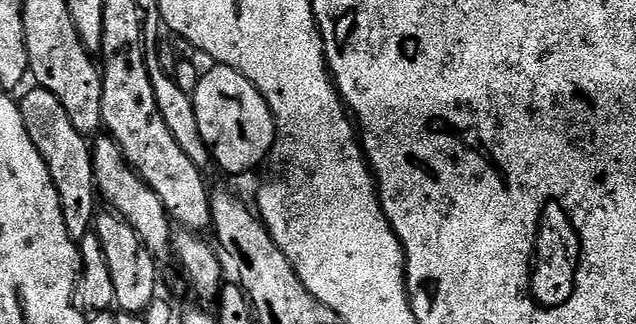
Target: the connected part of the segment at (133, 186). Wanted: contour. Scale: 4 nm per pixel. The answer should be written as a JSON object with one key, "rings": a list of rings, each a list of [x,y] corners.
{"rings":[[[100,136],[91,143],[92,163],[96,173],[96,188],[101,199],[109,202],[111,209],[138,232],[142,244],[152,253],[157,263],[164,261],[174,254],[174,223],[168,209],[158,200],[154,188],[150,188],[140,178],[140,173],[126,160],[122,148],[113,138]]]}

